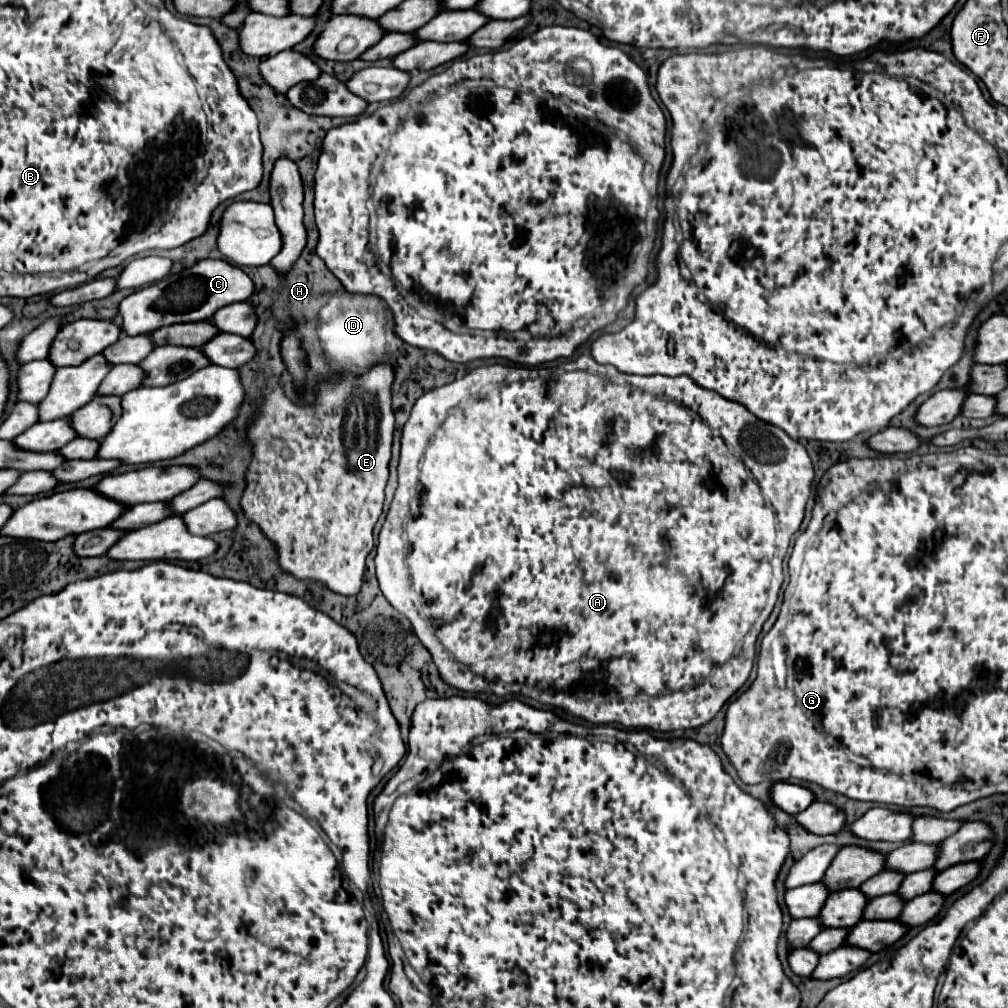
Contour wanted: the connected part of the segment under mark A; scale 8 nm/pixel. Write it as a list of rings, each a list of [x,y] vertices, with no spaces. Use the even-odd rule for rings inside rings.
[[[581,355],[575,361],[571,361],[569,367],[565,369],[565,373],[551,375],[546,368],[539,368],[537,373],[532,372],[532,369],[525,369],[523,366],[493,364],[491,367],[479,367],[479,369],[471,371],[469,375],[465,375],[463,379],[453,381],[449,385],[443,385],[439,389],[427,391],[425,395],[421,395],[417,399],[417,403],[413,405],[411,417],[407,419],[407,423],[403,427],[403,435],[401,435],[399,487],[397,487],[395,497],[391,501],[391,507],[389,507],[389,513],[387,513],[385,523],[381,527],[381,533],[379,533],[379,539],[377,539],[377,549],[375,549],[375,567],[377,567],[377,579],[379,579],[381,593],[399,613],[403,613],[411,621],[417,639],[431,653],[433,663],[439,669],[441,679],[447,685],[451,685],[459,691],[479,693],[479,691],[489,691],[491,689],[499,697],[517,693],[517,695],[529,697],[529,699],[533,699],[537,703],[543,703],[543,705],[561,707],[565,713],[569,713],[573,717],[581,717],[581,719],[585,719],[589,723],[595,723],[595,725],[619,723],[627,729],[651,729],[651,731],[661,731],[661,733],[675,731],[675,729],[701,727],[701,725],[709,723],[719,713],[719,709],[725,705],[725,701],[731,695],[735,695],[745,685],[745,681],[749,679],[749,673],[753,669],[753,659],[755,659],[757,635],[762,632],[763,624],[768,619],[778,599],[784,580],[782,565],[790,546],[791,535],[799,529],[799,525],[803,521],[803,515],[805,515],[803,513],[805,503],[811,495],[811,487],[813,487],[813,479],[815,479],[811,459],[809,459],[805,447],[801,443],[793,441],[789,435],[785,435],[783,429],[773,427],[773,425],[761,421],[759,417],[753,417],[753,413],[749,413],[741,403],[729,401],[729,399],[725,399],[725,397],[721,397],[721,395],[717,395],[709,389],[703,389],[685,375],[675,377],[675,379],[673,377],[661,377],[661,375],[653,375],[653,377],[623,375],[611,365],[599,365],[591,355]],[[403,523],[405,523],[405,529],[407,529],[407,541],[405,543],[403,543]]]

